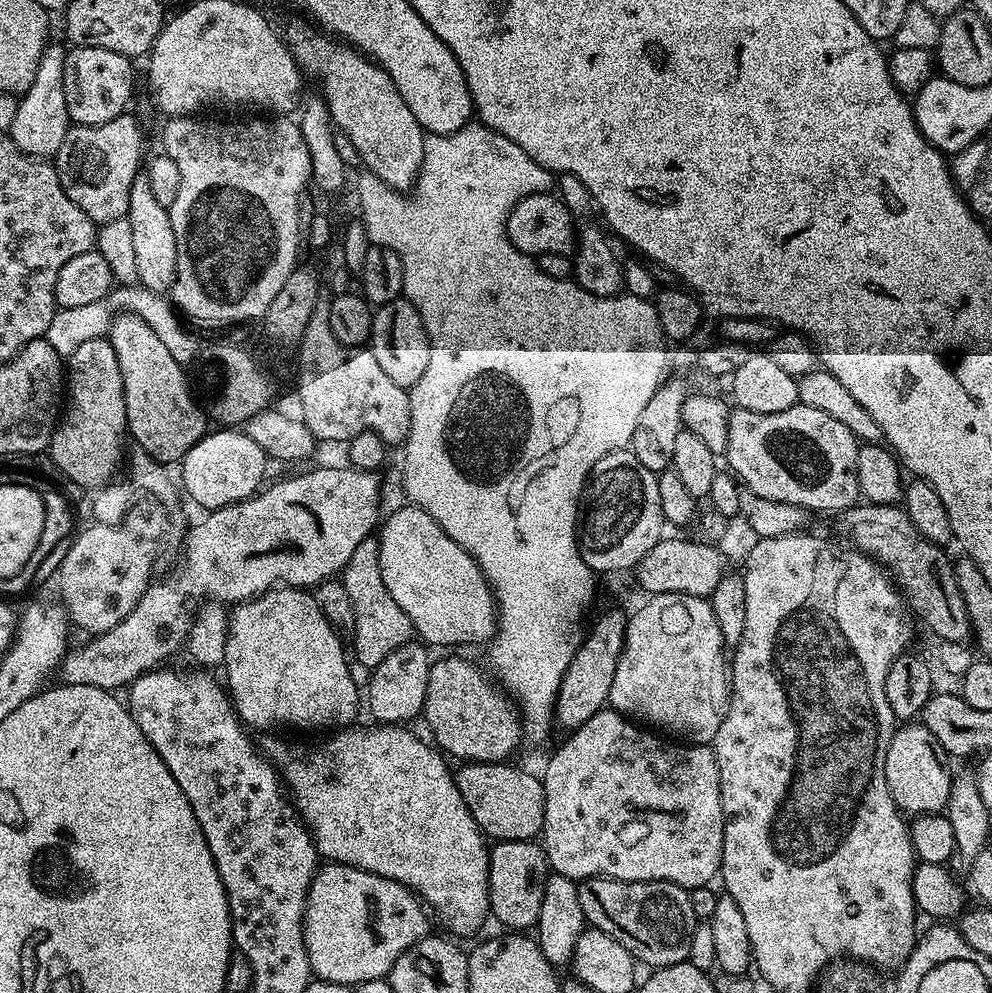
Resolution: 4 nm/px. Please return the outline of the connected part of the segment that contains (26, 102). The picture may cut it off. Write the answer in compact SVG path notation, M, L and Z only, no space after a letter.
M45 54L34 74L34 82L19 97L18 114L14 114L10 135L18 150L24 155L33 158L52 158L62 146L69 127L64 89L64 62L60 58L51 60L51 55Z

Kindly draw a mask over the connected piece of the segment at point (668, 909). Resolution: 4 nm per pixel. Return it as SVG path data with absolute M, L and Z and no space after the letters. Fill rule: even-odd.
M590 876L576 885L578 902L582 902L582 914L591 927L618 938L626 950L641 965L649 964L649 969L665 968L671 964L683 964L690 954L690 938L696 929L697 918L694 906L690 906L689 889L679 888L668 880L626 880L610 876Z

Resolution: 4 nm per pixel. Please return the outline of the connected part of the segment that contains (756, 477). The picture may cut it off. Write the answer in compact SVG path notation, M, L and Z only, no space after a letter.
M796 403L790 410L778 414L754 414L745 408L736 408L728 417L727 467L743 487L749 488L758 498L770 498L770 502L786 502L809 513L833 512L839 514L853 507L861 499L856 473L858 441L838 418L830 418L814 406Z

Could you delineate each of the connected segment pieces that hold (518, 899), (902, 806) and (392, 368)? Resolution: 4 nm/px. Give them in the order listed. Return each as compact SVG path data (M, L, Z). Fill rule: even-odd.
M501 840L488 853L488 907L508 930L535 929L540 913L542 881L549 875L548 857L536 840ZM528 928L528 929L524 929Z
M908 722L893 731L892 741L886 750L884 769L886 770L886 786L890 786L890 794L901 813L940 814L945 811L954 777L954 769L952 770L948 762L950 762L949 754L923 722Z
M401 298L389 304L381 304L373 311L370 351L374 358L378 358L378 366L382 366L382 371L392 381L398 382L398 386L411 390L418 378L426 374L426 366L430 363L428 331L411 299Z

